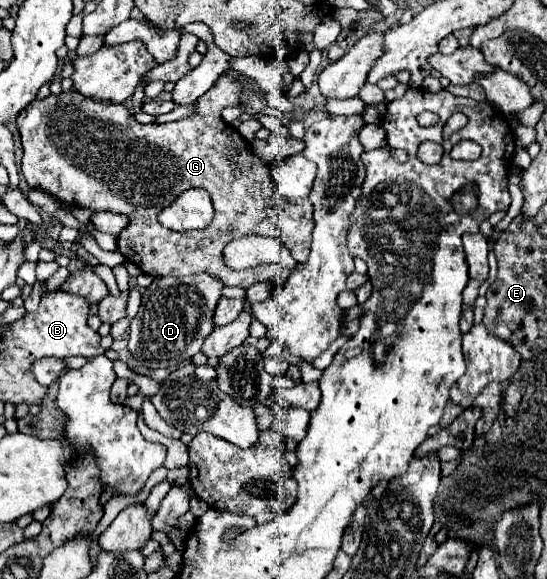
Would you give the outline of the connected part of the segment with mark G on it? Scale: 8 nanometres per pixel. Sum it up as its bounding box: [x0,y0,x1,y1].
[16,75,314,287]

